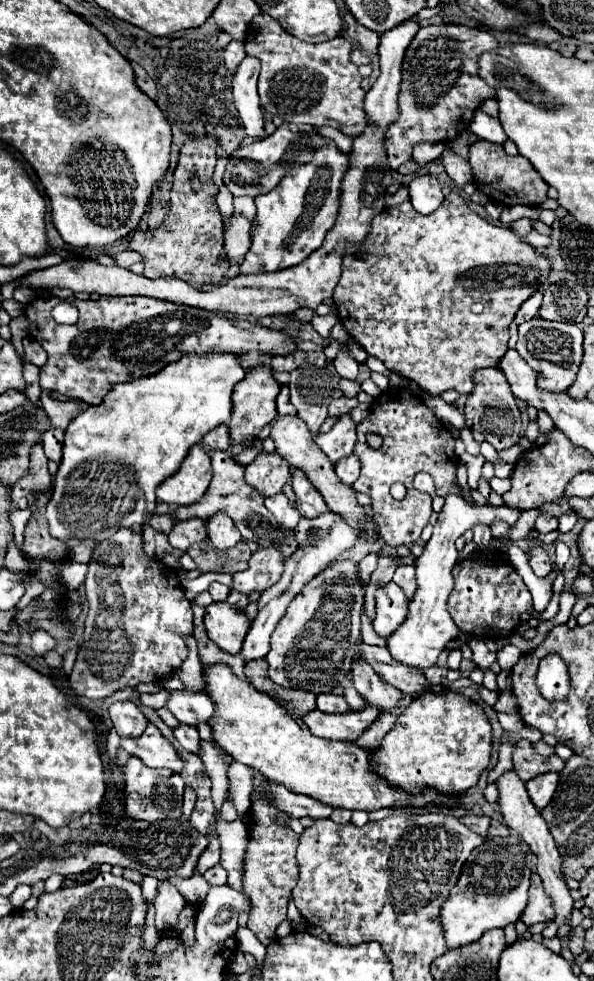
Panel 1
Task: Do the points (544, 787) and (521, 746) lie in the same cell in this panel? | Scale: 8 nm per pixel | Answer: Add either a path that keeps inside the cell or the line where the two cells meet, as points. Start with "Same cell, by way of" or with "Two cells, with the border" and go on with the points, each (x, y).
Two cells, with the border (525, 782), (529, 781), (530, 779), (535, 779), (537, 776), (543, 775), (544, 773), (556, 772), (559, 774)

